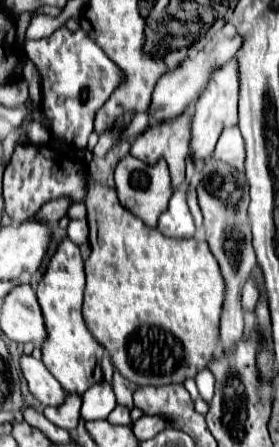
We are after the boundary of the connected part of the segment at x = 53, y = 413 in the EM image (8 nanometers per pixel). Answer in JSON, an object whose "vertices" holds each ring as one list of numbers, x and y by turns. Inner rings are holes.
{"vertices":[[68,396,62,408,48,408,48,420,64,430,74,430,80,418,80,404,82,400,78,396]]}

